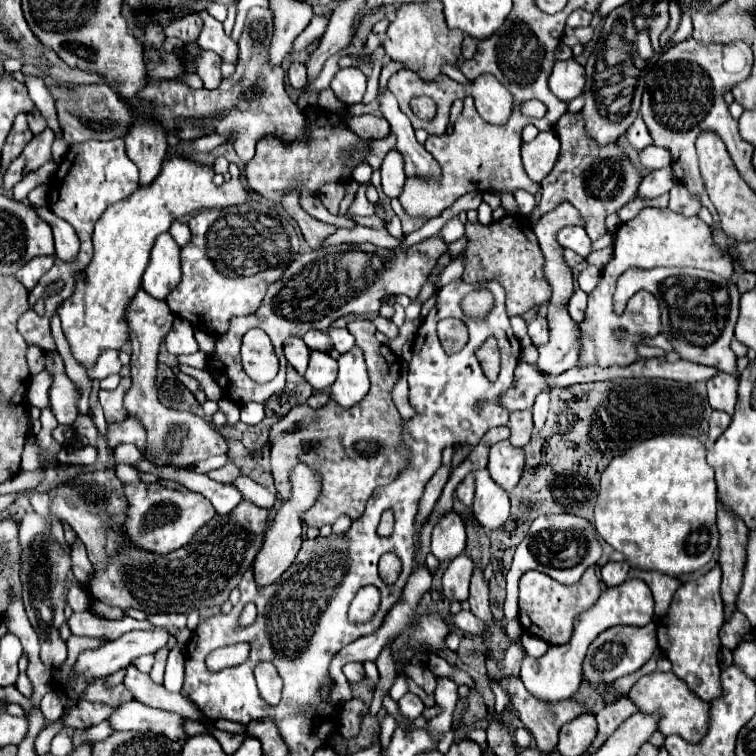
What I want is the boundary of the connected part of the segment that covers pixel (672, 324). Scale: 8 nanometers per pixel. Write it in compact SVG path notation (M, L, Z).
M629 268L617 278L613 299L617 314L622 314L628 300L639 290L655 294L661 304L663 332L671 342L673 350L689 362L713 366L721 372L733 374L739 378L737 356L729 348L733 340L733 328L739 314L739 292L731 280L725 280L713 272L695 270L695 268Z

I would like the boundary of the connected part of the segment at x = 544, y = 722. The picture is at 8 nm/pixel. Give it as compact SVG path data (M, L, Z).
M503 676L503 678L497 678L497 682L499 682L501 688L507 692L507 696L509 696L509 706L513 708L515 716L517 716L517 718L523 722L523 726L533 734L533 738L535 738L535 742L537 742L537 746L539 746L539 750L541 750L543 754L549 754L549 752L557 746L557 736L559 736L561 726L585 712L575 700L563 700L563 702L557 702L557 704L545 704L545 702L537 700L531 692L527 692L527 688L525 688L523 680L519 680L519 676Z

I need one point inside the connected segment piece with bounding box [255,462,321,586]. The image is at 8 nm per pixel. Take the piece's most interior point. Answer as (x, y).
(283, 538)

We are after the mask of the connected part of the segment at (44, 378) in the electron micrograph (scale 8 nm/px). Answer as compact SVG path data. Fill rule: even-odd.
M39 372L29 378L29 388L27 388L27 400L31 406L47 408L49 406L49 388L51 388L51 374L49 372Z

